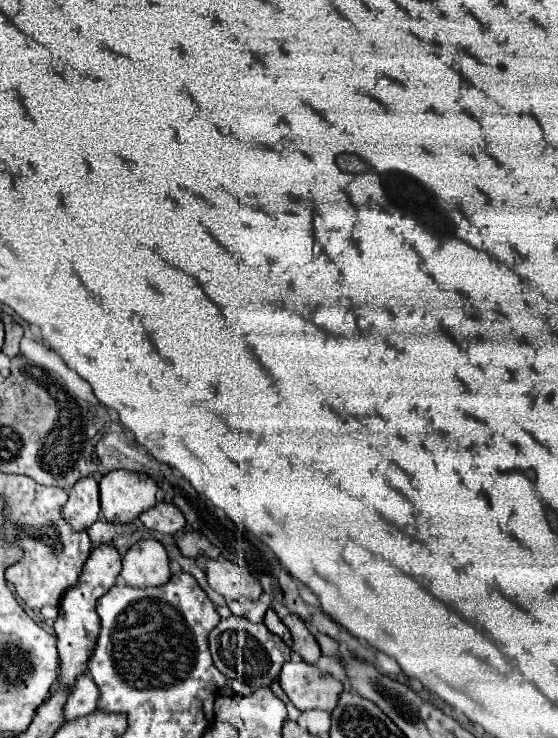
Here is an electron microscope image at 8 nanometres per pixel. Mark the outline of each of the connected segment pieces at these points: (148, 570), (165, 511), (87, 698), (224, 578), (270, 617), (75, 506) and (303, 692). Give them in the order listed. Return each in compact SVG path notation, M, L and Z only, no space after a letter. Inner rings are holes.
M142 540L134 544L122 558L122 578L130 586L160 586L170 578L170 566L164 546L158 540Z
M156 502L156 506L152 510L142 512L138 518L146 528L166 532L166 534L180 532L186 526L186 520L184 520L184 514L180 512L180 508L170 502Z
M80 676L76 680L76 686L70 688L70 696L64 706L66 720L74 720L80 716L86 716L98 708L100 692L96 690L96 684L90 676Z
M226 558L208 560L206 578L208 578L210 588L222 594L228 602L238 600L238 598L258 600L262 594L260 582L248 570L236 566L234 562Z
M270 608L268 612L266 612L266 618L264 618L264 624L268 626L268 630L272 632L272 634L276 634L276 636L280 636L288 646L292 644L292 638L290 638L290 630L282 624L282 620L276 616L276 612Z
M94 476L80 478L72 490L70 498L64 506L64 518L72 522L76 530L86 530L100 518L100 496L98 496L98 482Z
M286 662L280 672L280 686L298 710L328 710L338 704L342 682L308 662Z

